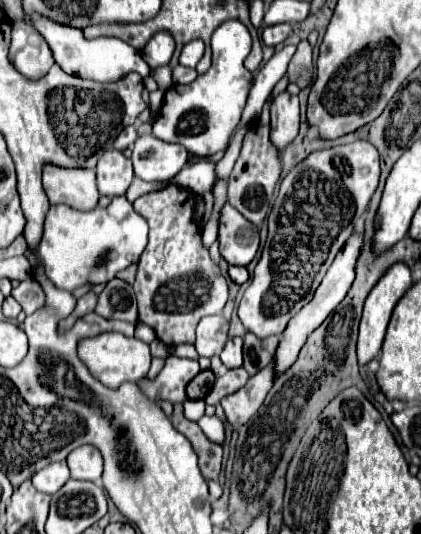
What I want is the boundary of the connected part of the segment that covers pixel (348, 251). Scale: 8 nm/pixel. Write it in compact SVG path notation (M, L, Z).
M352 236L352 238L344 244L344 248L338 252L338 256L334 258L334 262L332 262L332 266L328 268L328 274L324 276L322 284L316 288L314 298L288 322L286 330L282 332L282 340L280 340L278 348L276 348L276 354L274 354L274 378L282 376L282 374L296 362L296 358L298 358L298 354L300 354L304 342L308 340L308 336L310 336L310 334L334 312L334 308L344 300L344 296L346 296L346 292L348 292L348 288L352 286L352 280L354 280L354 264L356 264L356 258L358 258L360 248L362 248L362 236Z

